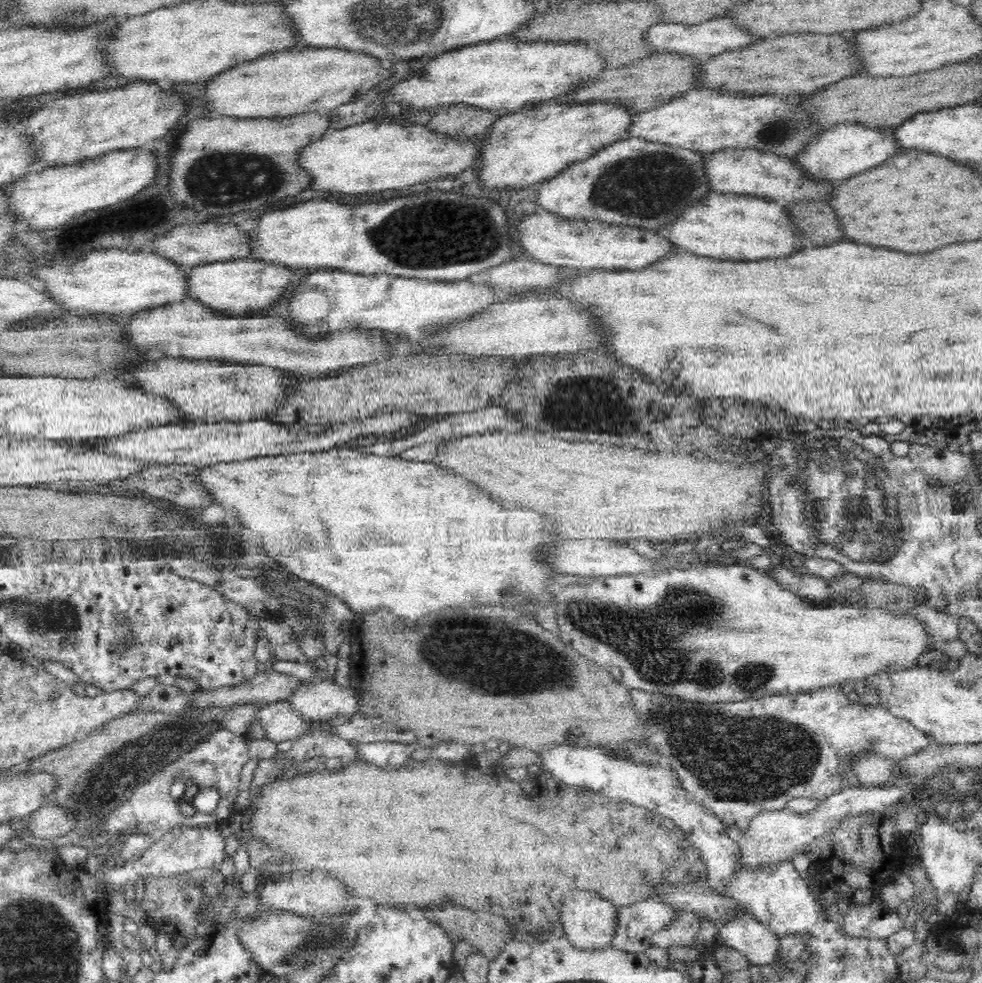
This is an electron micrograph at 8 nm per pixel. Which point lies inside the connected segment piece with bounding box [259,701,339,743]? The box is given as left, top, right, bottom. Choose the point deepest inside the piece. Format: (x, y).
(281, 721)

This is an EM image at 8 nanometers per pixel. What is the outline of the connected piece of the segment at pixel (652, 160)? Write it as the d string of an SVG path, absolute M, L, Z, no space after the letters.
M628 136L614 144L608 144L588 160L572 164L554 178L540 182L538 200L544 210L567 219L600 221L611 225L624 224L663 234L667 232L668 224L674 222L682 212L700 204L704 196L715 192L708 177L708 158L710 153Z

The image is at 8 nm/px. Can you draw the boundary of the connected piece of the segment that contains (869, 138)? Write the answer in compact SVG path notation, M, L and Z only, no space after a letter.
M849 122L834 125L828 128L823 135L816 140L816 143L808 146L808 152L800 154L796 163L803 165L808 172L820 179L841 181L846 176L866 172L882 162L900 154L905 149L900 144L899 136L896 135L896 128L888 126L876 126L862 124L860 122Z

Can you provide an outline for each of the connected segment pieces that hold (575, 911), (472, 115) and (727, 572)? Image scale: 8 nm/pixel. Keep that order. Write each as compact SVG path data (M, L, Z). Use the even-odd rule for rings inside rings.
M582 890L571 892L560 908L564 936L580 950L603 951L612 947L618 928L619 907L612 901L604 900L597 892Z
M456 103L440 106L428 127L446 135L474 137L490 133L500 114L472 104Z
M747 563L734 565L718 565L714 564L714 568L704 568L704 570L684 570L671 567L670 570L662 572L654 572L654 574L639 574L636 576L600 576L594 578L596 582L592 586L586 584L572 584L570 588L560 590L558 604L562 608L562 612L558 610L556 620L560 620L560 636L566 644L570 644L572 648L576 648L578 653L584 655L602 666L614 664L616 668L624 670L624 678L622 682L630 688L638 688L638 690L646 690L646 692L660 692L666 696L678 696L682 700L688 702L706 702L712 703L729 703L741 700L758 700L764 696L784 695L786 693L797 693L814 691L815 688L822 688L839 683L841 686L853 686L860 680L868 680L870 676L888 675L888 672L904 672L912 670L912 668L920 668L920 658L930 654L930 652L940 652L940 646L936 643L930 643L930 635L928 635L928 627L924 621L920 621L916 615L894 614L880 607L868 607L868 605L848 607L826 606L826 610L820 608L806 608L802 606L802 598L796 593L790 592L770 580L766 573L762 570L754 569Z

